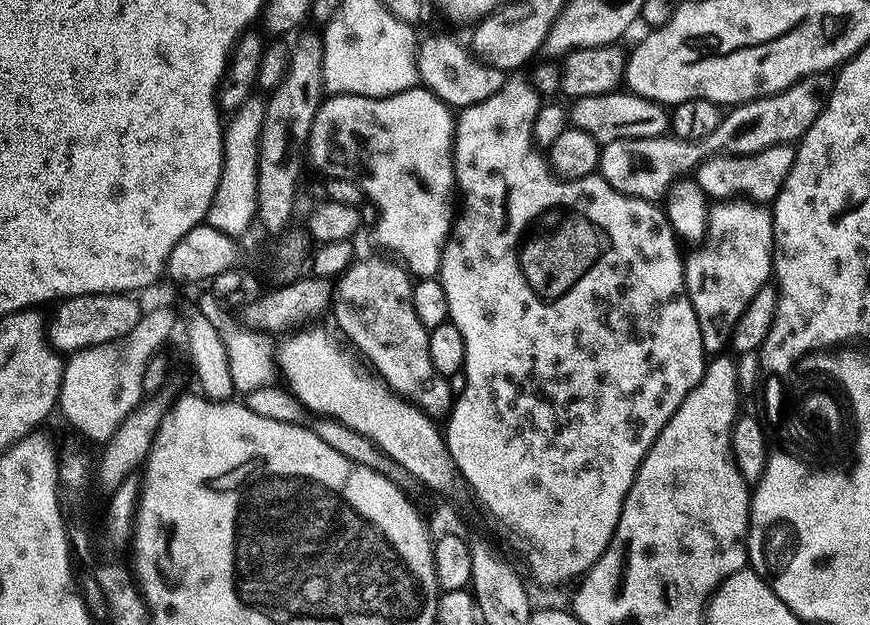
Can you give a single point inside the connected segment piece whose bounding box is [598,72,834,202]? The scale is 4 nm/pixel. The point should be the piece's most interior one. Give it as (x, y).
(646, 169)

